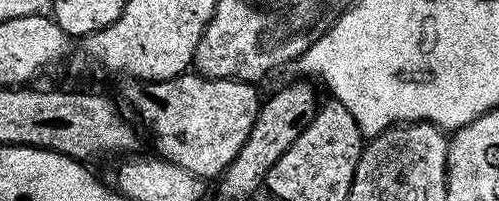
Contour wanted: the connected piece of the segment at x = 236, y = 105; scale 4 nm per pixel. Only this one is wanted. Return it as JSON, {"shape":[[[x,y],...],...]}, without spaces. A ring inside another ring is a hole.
{"shape":[[[194,71],[181,73],[168,81],[148,81],[146,83],[134,79],[128,80],[123,89],[123,97],[135,108],[137,116],[143,120],[142,128],[151,132],[155,140],[154,151],[160,158],[170,161],[177,167],[204,179],[218,179],[223,172],[237,159],[237,151],[245,147],[245,139],[249,139],[249,131],[253,131],[253,123],[259,114],[261,96],[254,84],[228,79],[226,77],[200,77]]]}

